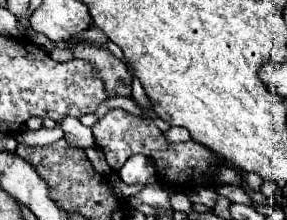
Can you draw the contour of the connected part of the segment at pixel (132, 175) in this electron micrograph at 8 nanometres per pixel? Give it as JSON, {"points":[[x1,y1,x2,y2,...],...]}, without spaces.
{"points":[[135,154,131,158,127,158,127,162,123,164,123,168,119,170,119,176,125,184,153,184,157,180,157,170,153,166,153,160,143,156,143,154]]}

